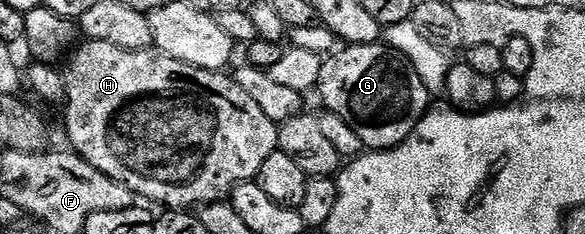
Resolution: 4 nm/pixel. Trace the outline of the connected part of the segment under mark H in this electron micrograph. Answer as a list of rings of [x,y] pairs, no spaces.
[[[86,40],[83,45],[83,48],[78,46],[73,49],[74,61],[64,68],[66,78],[64,109],[66,108],[66,136],[70,139],[69,147],[79,156],[83,156],[89,164],[96,166],[96,170],[100,170],[108,178],[128,186],[143,201],[155,200],[156,203],[163,204],[161,207],[166,210],[194,210],[199,206],[217,204],[225,201],[237,184],[251,183],[257,177],[260,166],[264,166],[268,154],[278,151],[279,125],[274,124],[272,118],[268,118],[268,114],[260,110],[260,106],[256,106],[255,100],[245,90],[240,90],[233,75],[225,71],[213,72],[197,68],[188,62],[180,62],[171,56],[163,56],[157,50],[137,52],[120,46],[112,46],[112,42],[96,42],[95,40]]]

